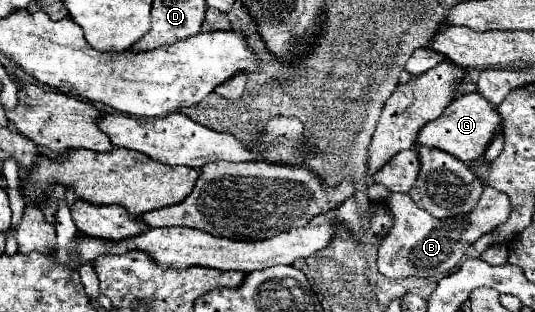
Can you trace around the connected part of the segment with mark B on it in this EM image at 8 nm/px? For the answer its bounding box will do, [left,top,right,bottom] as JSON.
[378,187,512,279]

